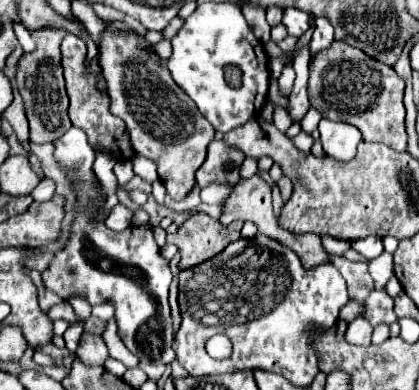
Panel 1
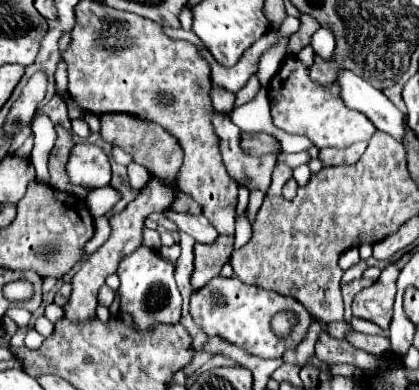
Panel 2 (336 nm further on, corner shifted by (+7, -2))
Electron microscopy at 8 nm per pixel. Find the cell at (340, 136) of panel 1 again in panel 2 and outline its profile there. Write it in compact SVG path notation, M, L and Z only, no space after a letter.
M287 56L279 72L271 78L269 102L275 128L287 134L307 136L317 148L347 148L355 142L369 140L377 130L365 114L345 106L341 100L341 88L337 84L321 86L313 82L309 78L309 68L297 56Z

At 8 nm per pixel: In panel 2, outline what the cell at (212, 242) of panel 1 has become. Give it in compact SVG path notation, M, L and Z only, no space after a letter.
M219 236L215 246L195 244L195 270L193 270L193 290L201 290L209 284L211 278L215 278L223 264L229 262L233 252L233 236Z

